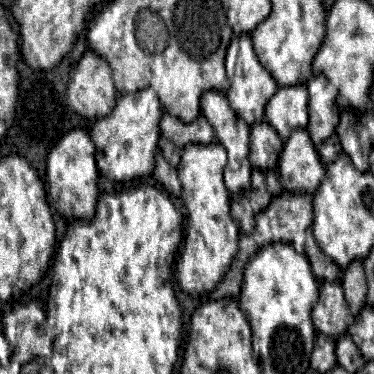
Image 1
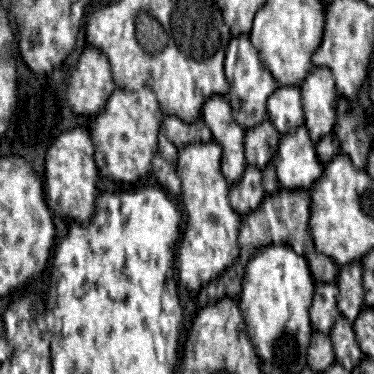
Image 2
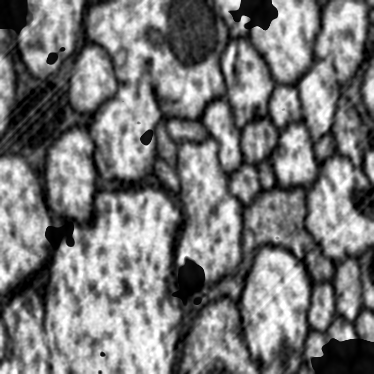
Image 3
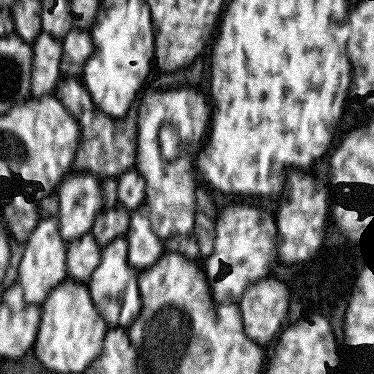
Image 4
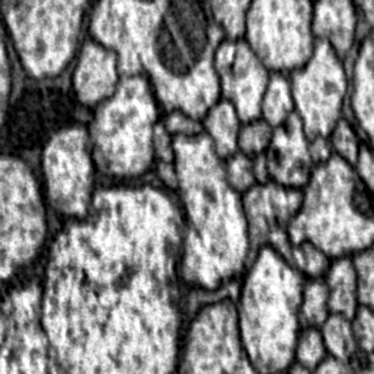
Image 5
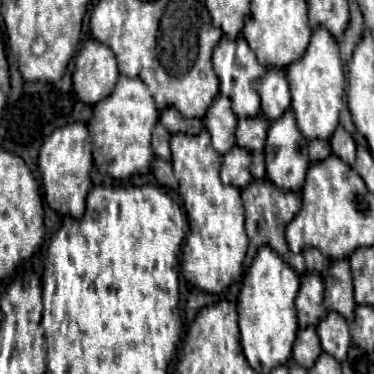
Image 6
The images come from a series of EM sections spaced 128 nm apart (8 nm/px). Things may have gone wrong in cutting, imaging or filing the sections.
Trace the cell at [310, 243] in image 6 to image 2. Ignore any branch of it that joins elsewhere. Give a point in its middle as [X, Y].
[350, 214]

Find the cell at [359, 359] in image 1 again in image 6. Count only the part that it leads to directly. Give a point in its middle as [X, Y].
[336, 340]

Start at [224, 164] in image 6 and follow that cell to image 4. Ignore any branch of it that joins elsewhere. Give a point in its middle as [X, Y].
[131, 192]

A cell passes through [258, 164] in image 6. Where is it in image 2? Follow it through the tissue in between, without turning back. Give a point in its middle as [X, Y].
[270, 183]

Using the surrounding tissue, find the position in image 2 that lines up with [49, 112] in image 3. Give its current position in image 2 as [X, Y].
[49, 112]

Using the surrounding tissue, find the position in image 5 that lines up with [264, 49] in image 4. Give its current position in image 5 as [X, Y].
[130, 334]

